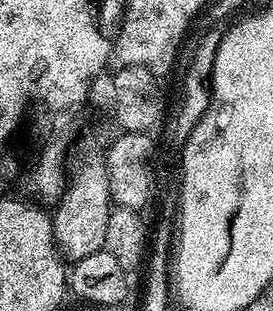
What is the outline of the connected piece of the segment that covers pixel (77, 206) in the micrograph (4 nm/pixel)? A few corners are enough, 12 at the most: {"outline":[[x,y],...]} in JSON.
{"outline":[[106,160],[83,161],[54,206],[68,262],[104,252],[113,208]]}

